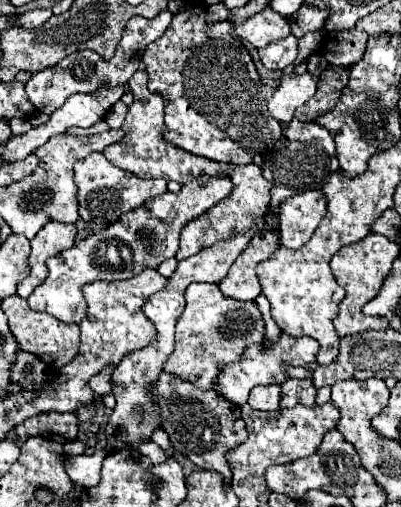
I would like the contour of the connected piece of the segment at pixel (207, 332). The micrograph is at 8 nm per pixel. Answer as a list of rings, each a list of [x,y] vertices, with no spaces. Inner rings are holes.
[[[192,284],[186,290],[186,308],[176,324],[176,346],[174,346],[174,352],[168,356],[164,370],[178,374],[180,378],[190,380],[192,384],[208,390],[216,386],[220,366],[240,360],[240,354],[250,344],[256,344],[262,340],[264,340],[264,322],[256,302],[236,302],[232,298],[224,298],[224,294],[220,294],[220,288],[216,284]]]

